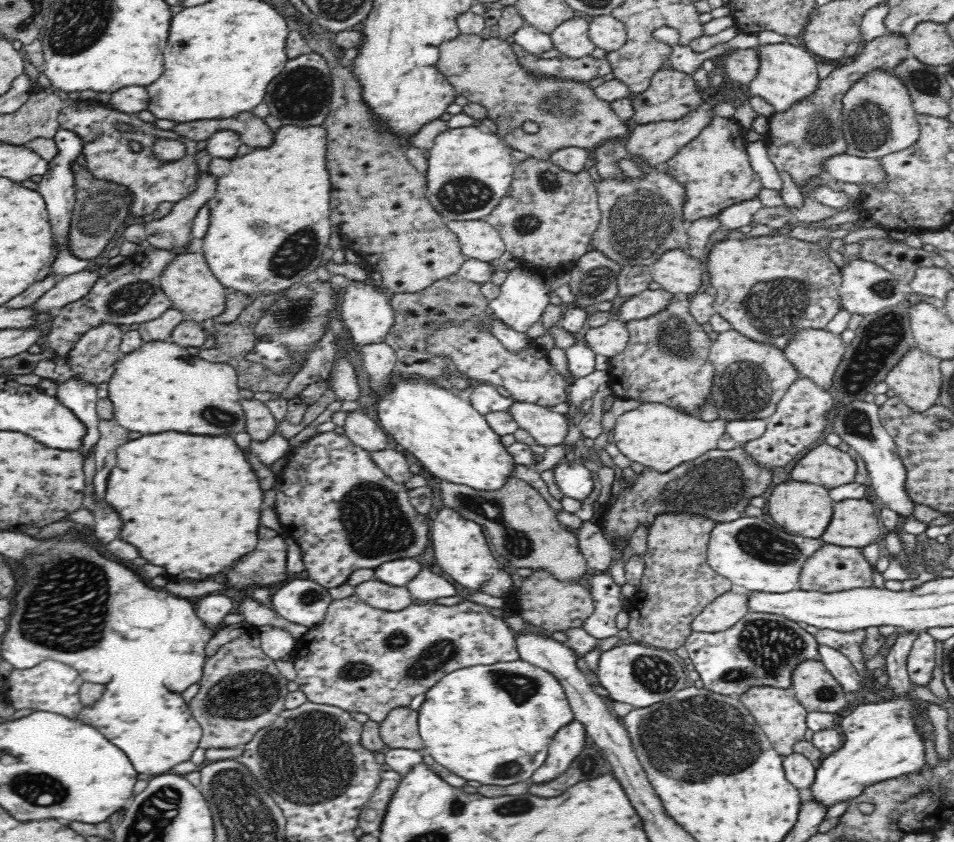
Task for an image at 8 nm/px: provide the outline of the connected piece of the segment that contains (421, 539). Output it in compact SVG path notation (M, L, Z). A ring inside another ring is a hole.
M336 432L317 433L311 437L304 446L300 446L298 450L291 450L286 458L288 463L282 468L277 476L279 478L275 481L276 496L274 498L274 506L281 526L284 528L285 533L290 538L293 538L300 549L302 549L302 562L304 563L305 570L308 572L310 580L328 588L336 588L344 584L352 572L359 568L378 568L389 560L398 560L400 558L409 559L424 552L428 546L428 532L430 532L426 516L420 515L419 512L409 502L408 489L404 483L400 484L394 482L389 476L386 476L382 469L372 461L370 453L358 446L355 446L346 435L337 434ZM324 450L334 452L336 454L336 464L314 464L314 460L318 456L324 456Z

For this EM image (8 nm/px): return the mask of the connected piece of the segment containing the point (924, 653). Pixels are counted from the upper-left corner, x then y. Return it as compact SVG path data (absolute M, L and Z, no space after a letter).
M920 631L907 658L907 671L912 683L926 686L932 680L935 651L935 639L927 631Z

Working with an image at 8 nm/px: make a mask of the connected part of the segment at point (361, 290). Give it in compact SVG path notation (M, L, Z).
M343 280L339 314L350 330L355 347L379 343L385 340L394 324L394 311L386 295L364 281Z

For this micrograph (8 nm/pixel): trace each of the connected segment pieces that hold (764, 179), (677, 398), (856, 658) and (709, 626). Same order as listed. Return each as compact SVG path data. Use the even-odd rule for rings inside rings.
M762 140L747 144L747 153L751 167L758 173L762 187L776 190L779 193L783 189L782 179L778 169L768 156L765 142Z
M674 296L663 311L625 324L629 332L628 344L620 354L609 358L608 371L612 396L636 400L642 404L664 404L676 411L682 408L684 415L692 417L697 417L703 405L710 403L714 367L708 360L710 352L708 348L713 342L708 337L708 333L702 329L702 325L694 320L688 306L690 306L688 298ZM672 320L680 322L678 332L684 332L688 336L688 346L692 350L688 358L682 358L678 354L668 354L662 346L658 346L660 332Z
M864 628L854 630L854 632L838 632L836 630L824 629L818 630L815 634L815 639L819 644L824 644L830 648L834 648L844 656L848 657L852 665L858 670L863 678L866 675L866 663L862 653L862 643L866 631Z
M726 591L710 602L690 625L696 632L720 632L734 626L748 613L748 595Z

